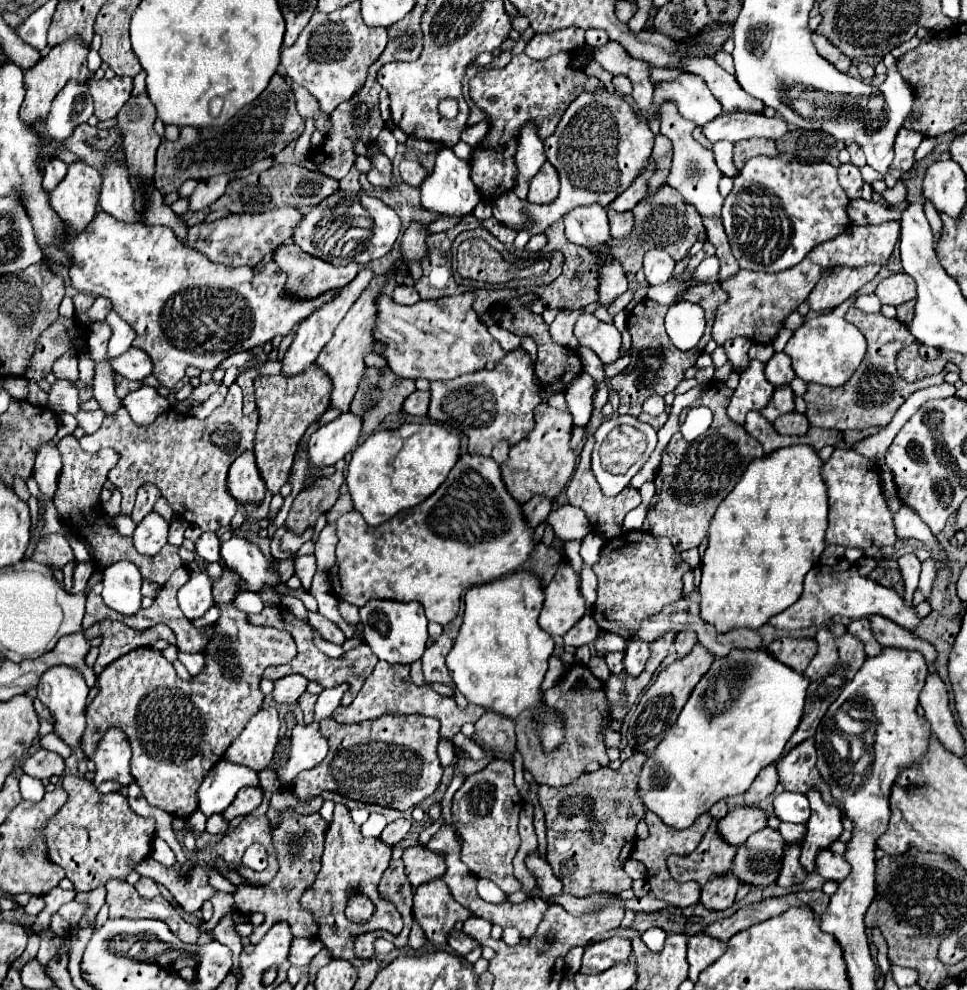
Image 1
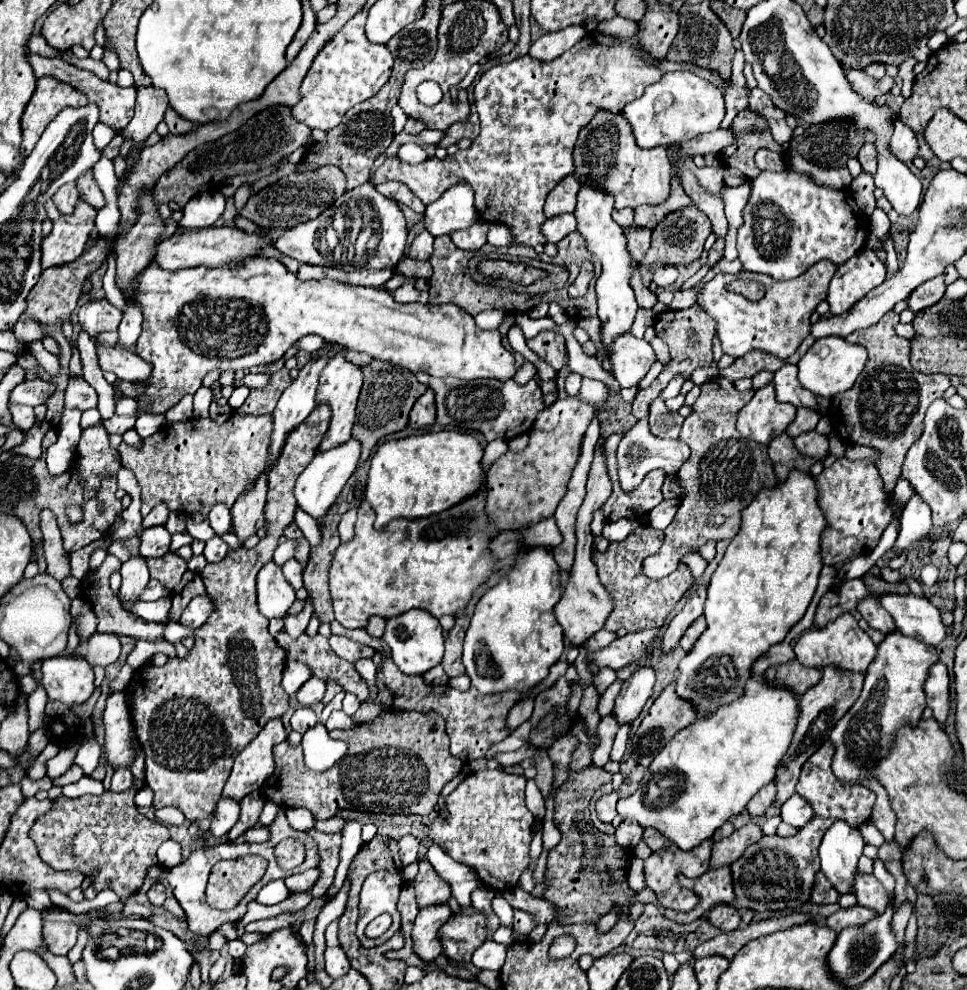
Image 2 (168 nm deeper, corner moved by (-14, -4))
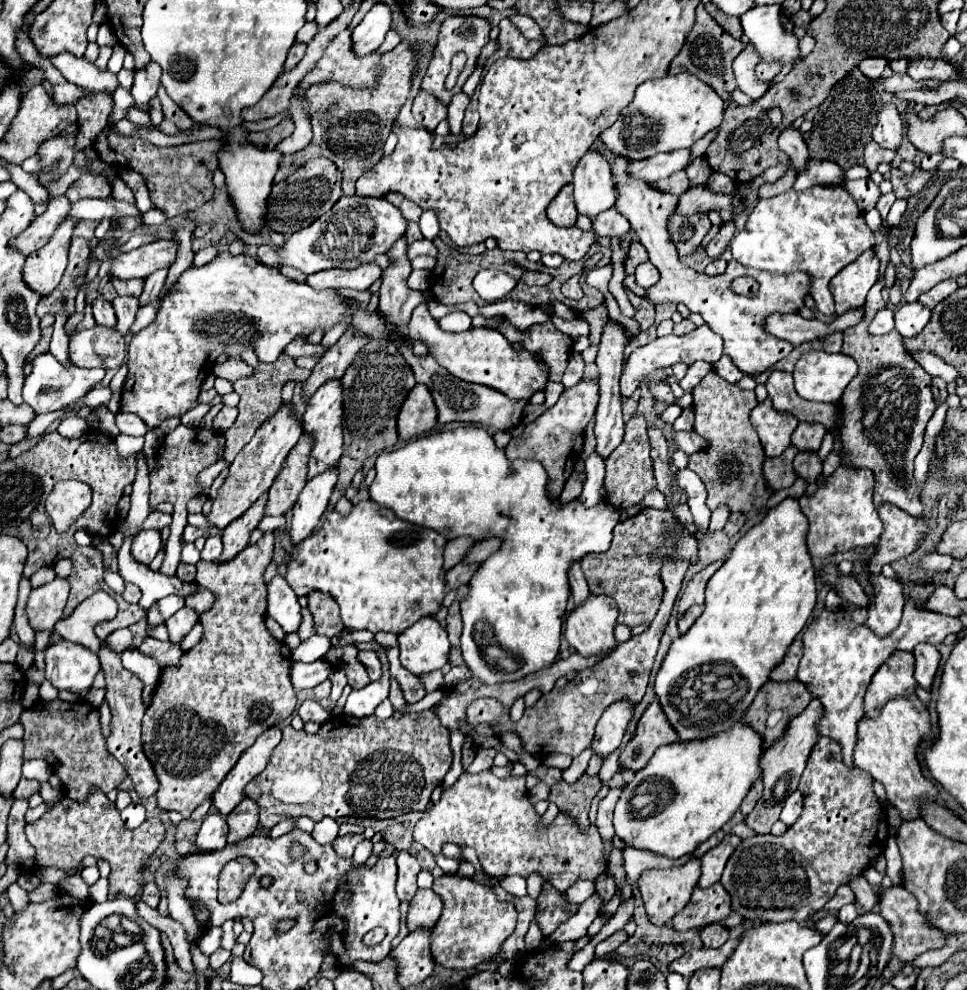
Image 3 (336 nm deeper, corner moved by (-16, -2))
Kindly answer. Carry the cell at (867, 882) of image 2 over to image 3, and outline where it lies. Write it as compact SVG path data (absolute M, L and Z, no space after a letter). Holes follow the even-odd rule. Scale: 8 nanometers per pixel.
M902 885L880 893L880 905L878 907L880 907L880 915L888 921L890 929L892 929L892 935L894 935L894 945L892 945L890 957L900 959L902 963L910 963L918 955L922 955L930 949L940 949L944 945L946 933L940 931L938 927L934 927L930 923L930 919L918 911L916 897L912 893L908 893Z

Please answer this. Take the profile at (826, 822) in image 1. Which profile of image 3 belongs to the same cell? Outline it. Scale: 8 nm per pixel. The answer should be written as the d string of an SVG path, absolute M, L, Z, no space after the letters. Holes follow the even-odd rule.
M864 877L860 879L852 879L850 883L854 895L856 895L856 901L860 907L864 907L864 911L874 911L876 905L878 905L878 889L874 889Z

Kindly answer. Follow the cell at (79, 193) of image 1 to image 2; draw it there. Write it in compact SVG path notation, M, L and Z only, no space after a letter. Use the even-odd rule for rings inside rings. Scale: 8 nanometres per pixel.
M82 197L78 199L72 215L62 215L52 201L48 201L46 211L48 219L54 223L54 229L42 241L42 267L46 269L50 265L76 261L86 251L86 243L90 239L90 231L94 229L98 211Z

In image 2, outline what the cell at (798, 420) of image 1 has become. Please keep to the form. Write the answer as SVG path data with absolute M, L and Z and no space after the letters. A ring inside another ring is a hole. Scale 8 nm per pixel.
M806 431L794 439L794 445L800 453L822 459L828 451L828 437L820 435L818 431Z

